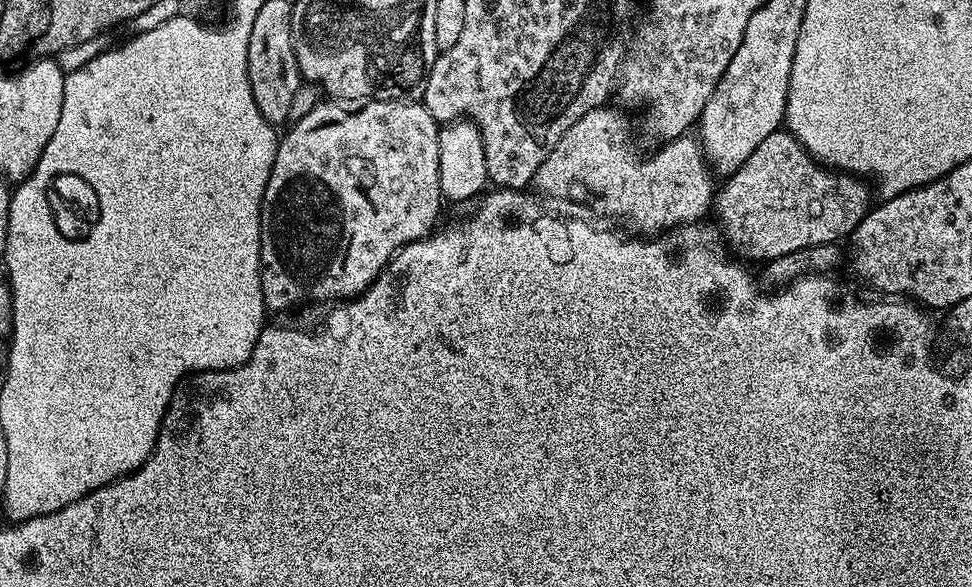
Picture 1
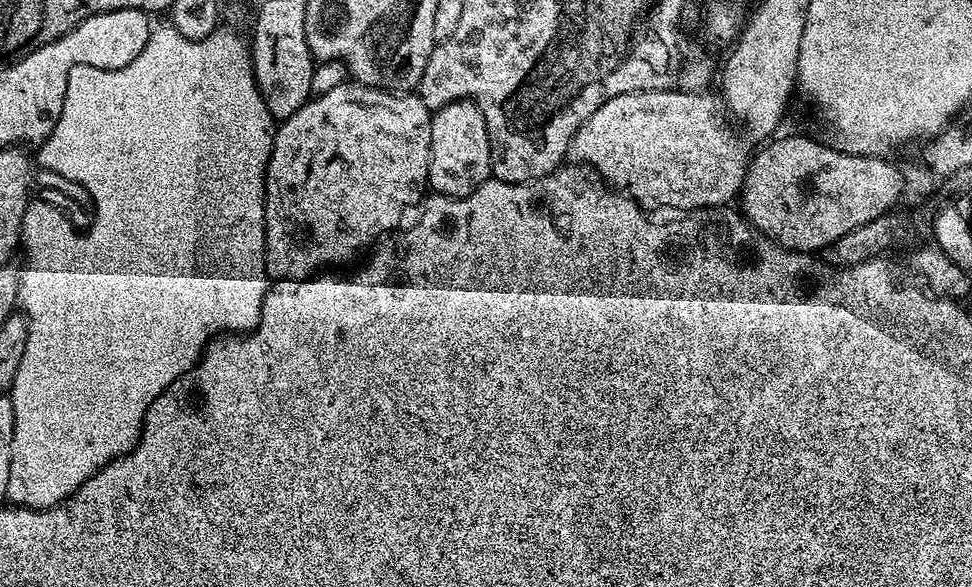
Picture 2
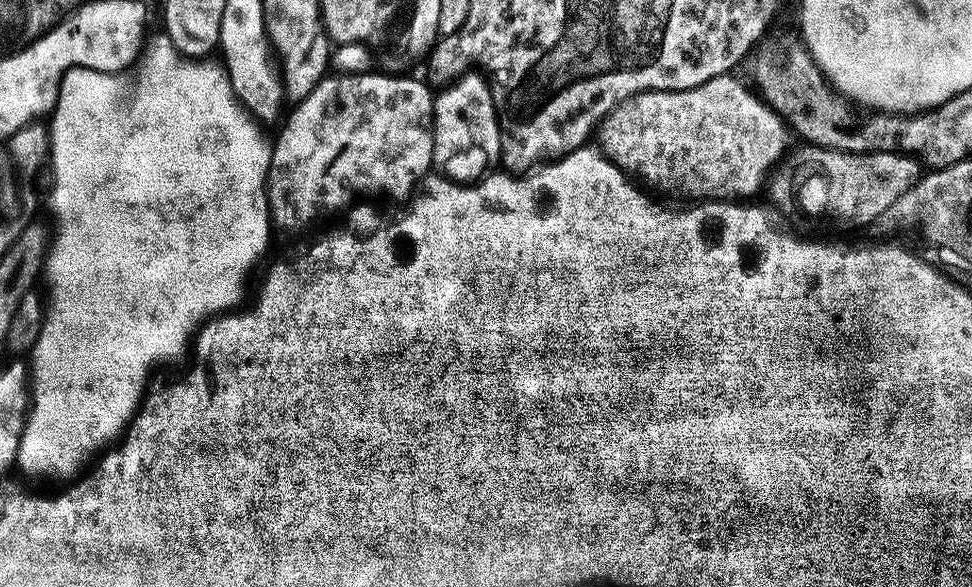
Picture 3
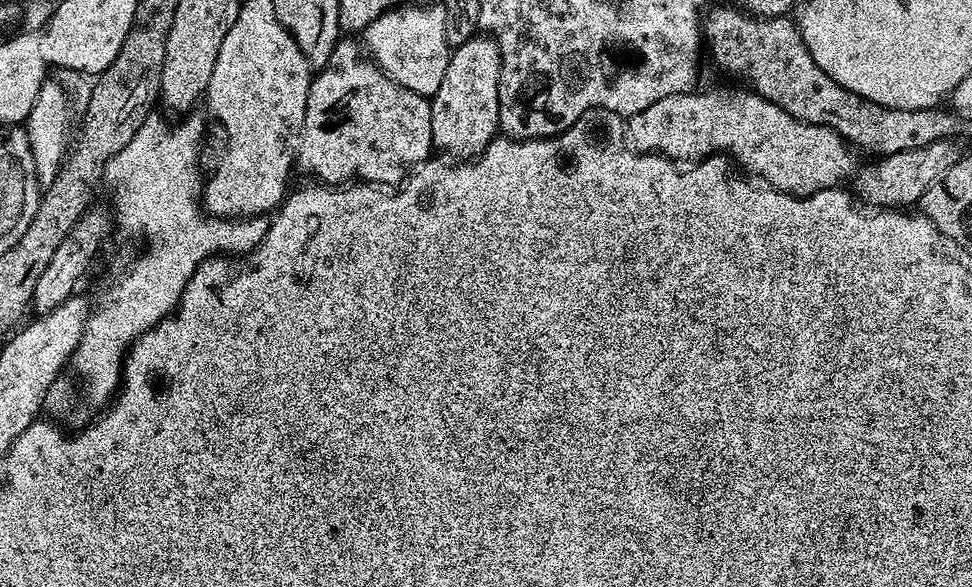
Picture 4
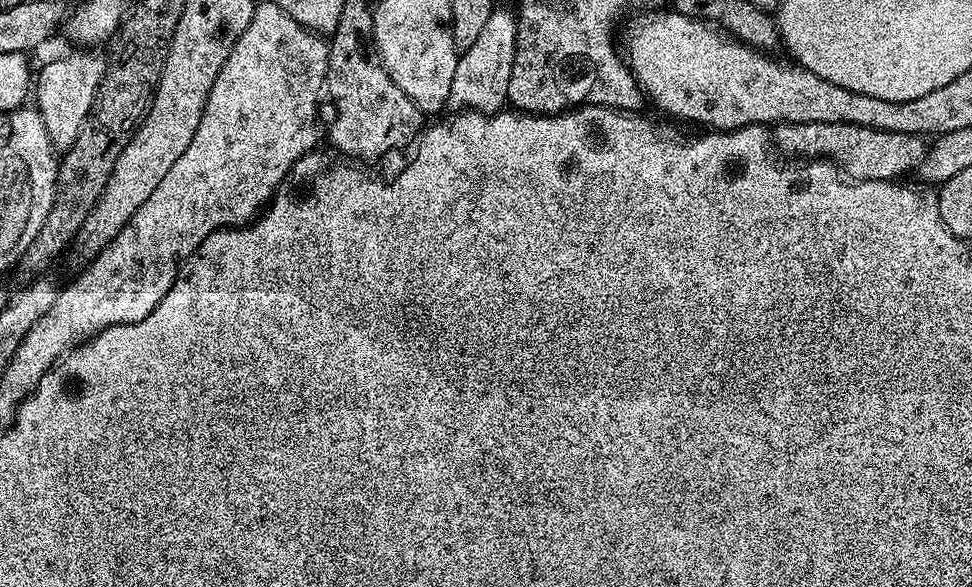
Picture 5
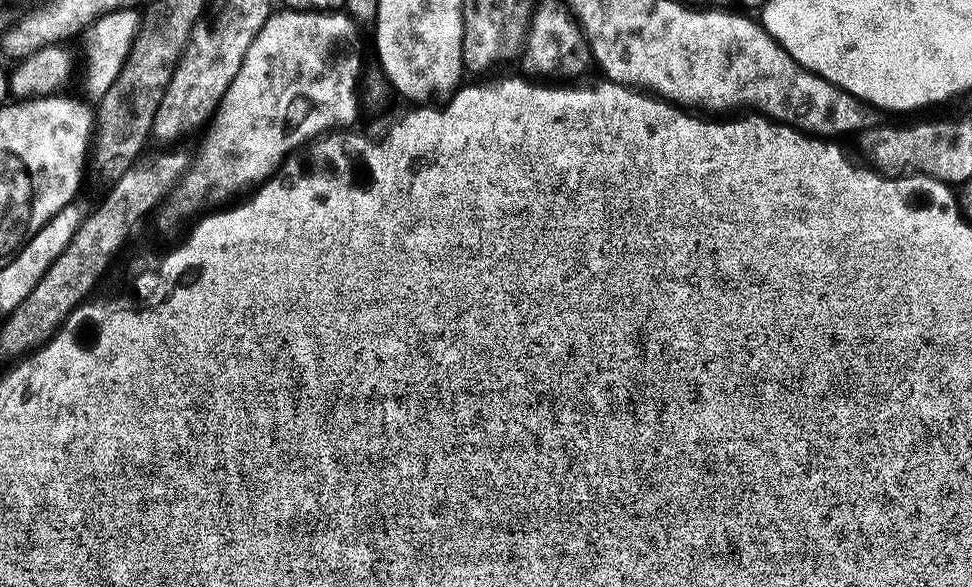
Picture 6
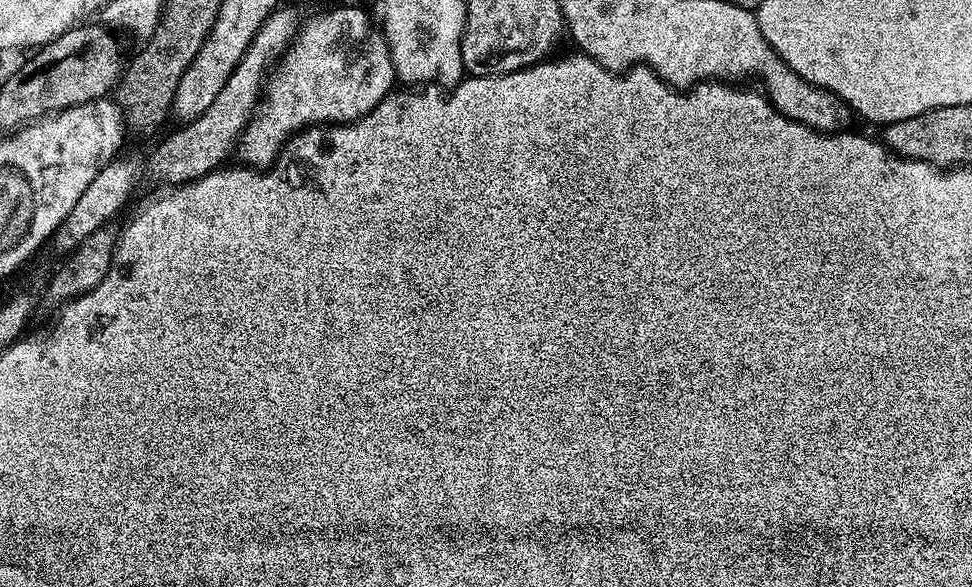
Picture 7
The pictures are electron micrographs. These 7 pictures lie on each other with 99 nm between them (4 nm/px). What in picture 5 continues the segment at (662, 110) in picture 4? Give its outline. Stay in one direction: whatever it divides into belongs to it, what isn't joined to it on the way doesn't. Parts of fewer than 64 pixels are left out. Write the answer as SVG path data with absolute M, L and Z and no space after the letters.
M780 122L775 125L776 132L774 128L774 144L781 153L792 152L797 157L804 152L832 152L831 163L845 177L856 182L862 180L895 181L903 177L900 176L903 172L908 172L911 168L913 171L919 166L928 153L929 145L924 136L874 130L857 124L851 124L848 128L840 128L840 125L842 122L802 122L801 124Z

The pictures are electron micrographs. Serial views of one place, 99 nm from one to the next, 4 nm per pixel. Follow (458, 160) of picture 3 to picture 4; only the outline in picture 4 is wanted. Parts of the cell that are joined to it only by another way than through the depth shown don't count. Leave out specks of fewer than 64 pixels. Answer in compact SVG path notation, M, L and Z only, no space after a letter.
M479 34L449 55L445 77L430 97L430 130L433 149L440 148L452 158L476 158L491 140L497 139L500 127L498 86L501 78L501 52L493 37Z

